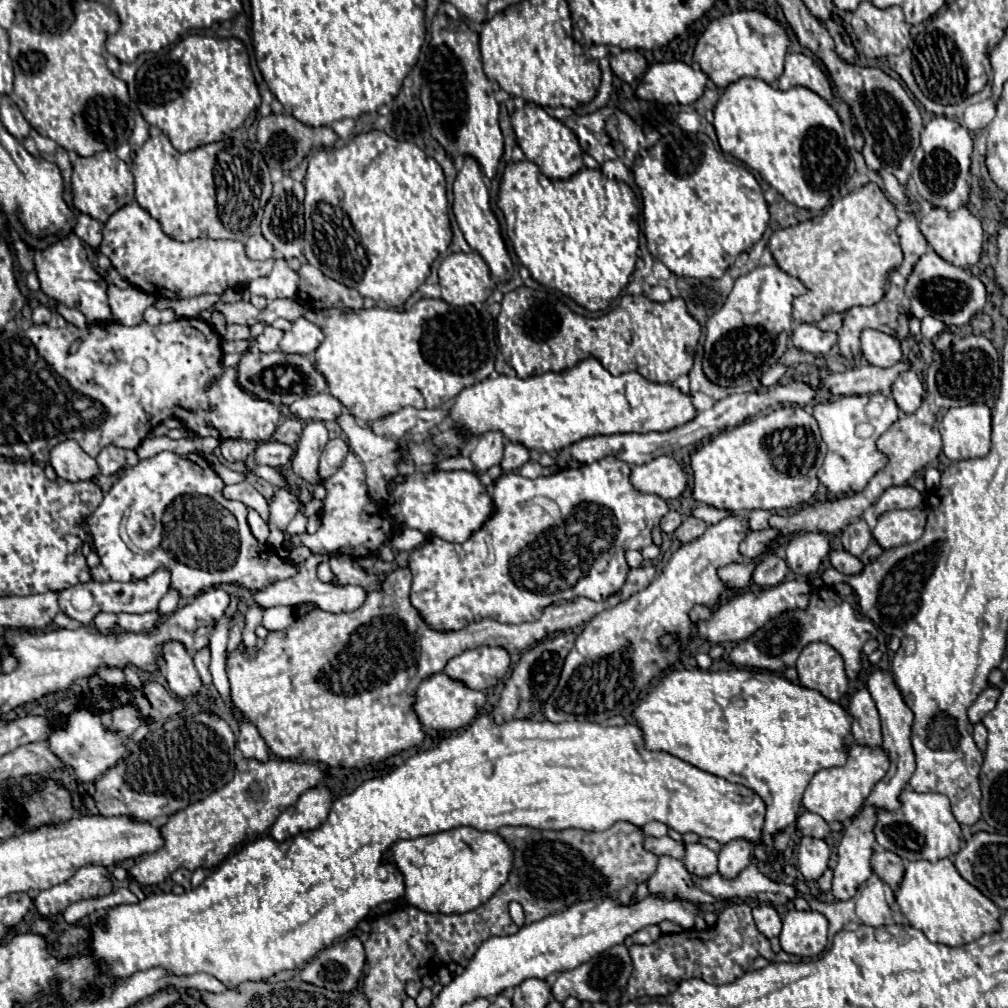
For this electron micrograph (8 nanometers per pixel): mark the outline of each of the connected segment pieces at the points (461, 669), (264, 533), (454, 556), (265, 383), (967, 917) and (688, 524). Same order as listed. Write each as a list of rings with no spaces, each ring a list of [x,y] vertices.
[[[480,646],[448,660],[444,674],[472,690],[496,686],[510,670],[510,654],[502,648]]]
[[[250,510],[248,512],[248,524],[252,528],[252,534],[264,544],[268,540],[268,524],[260,518],[260,514],[254,512],[254,510]]]
[[[606,456],[600,460],[594,460],[592,464],[586,464],[582,468],[562,468],[556,474],[550,476],[540,476],[540,478],[524,478],[516,472],[506,472],[502,474],[496,482],[494,482],[494,492],[492,492],[492,502],[494,502],[494,510],[490,514],[490,518],[482,524],[480,530],[472,532],[472,536],[462,542],[462,544],[454,544],[454,542],[446,542],[438,536],[428,538],[422,546],[414,548],[410,558],[408,558],[408,568],[412,572],[412,590],[410,590],[410,602],[412,606],[418,610],[418,614],[424,618],[424,622],[434,628],[434,630],[460,630],[472,622],[484,620],[484,618],[492,618],[496,622],[502,624],[522,624],[522,622],[534,622],[540,618],[540,612],[560,600],[572,600],[578,596],[586,596],[590,600],[604,600],[606,596],[618,592],[628,576],[628,564],[624,558],[626,550],[642,550],[644,546],[652,544],[652,536],[650,530],[660,522],[660,518],[668,512],[668,504],[654,494],[642,494],[636,492],[636,488],[632,488],[630,484],[630,466],[624,464],[622,460],[616,460],[616,456]]]
[[[260,350],[244,352],[236,366],[236,382],[246,392],[250,392],[254,398],[268,400],[276,406],[290,406],[298,398],[314,396],[328,388],[324,384],[324,376],[320,376],[320,372],[316,372],[316,368],[312,368],[312,358],[296,356],[296,354],[282,354],[280,350],[268,352],[268,354],[260,352]]]
[[[942,858],[934,864],[926,860],[910,862],[904,880],[896,890],[896,902],[908,924],[922,930],[930,942],[960,946],[960,940],[972,942],[984,934],[1000,930],[1000,908],[978,888],[966,882],[950,858]]]
[[[684,518],[684,522],[680,524],[680,528],[674,532],[674,536],[682,542],[682,544],[686,544],[686,542],[692,542],[692,540],[696,540],[698,536],[702,536],[704,534],[704,530],[706,530],[706,522],[704,520],[698,520],[698,518]]]

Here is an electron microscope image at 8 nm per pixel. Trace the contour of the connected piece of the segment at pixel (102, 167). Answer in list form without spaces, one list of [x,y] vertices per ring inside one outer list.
[[[68,152],[72,162],[72,196],[76,210],[92,216],[94,220],[106,224],[106,220],[126,204],[134,202],[134,178],[126,162],[122,162],[114,152],[98,152],[90,158],[82,158],[76,152]]]

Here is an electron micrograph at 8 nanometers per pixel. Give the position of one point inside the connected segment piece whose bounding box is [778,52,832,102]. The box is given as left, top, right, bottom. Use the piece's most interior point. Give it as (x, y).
(799, 70)

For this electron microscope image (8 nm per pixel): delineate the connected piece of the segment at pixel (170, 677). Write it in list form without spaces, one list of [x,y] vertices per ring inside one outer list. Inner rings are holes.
[[[168,642],[162,650],[162,658],[164,658],[164,676],[168,680],[170,690],[180,700],[196,696],[202,688],[202,680],[194,668],[192,654],[188,654],[182,644]]]

